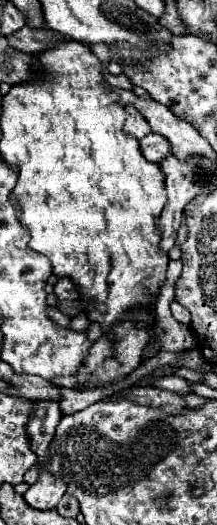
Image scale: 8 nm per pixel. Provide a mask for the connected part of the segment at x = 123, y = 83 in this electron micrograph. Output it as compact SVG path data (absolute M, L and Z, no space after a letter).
M106 68L102 69L102 76L112 87L117 87L121 89L125 89L128 91L132 91L134 89L134 83L131 82L131 80L125 75L112 75L110 74Z

